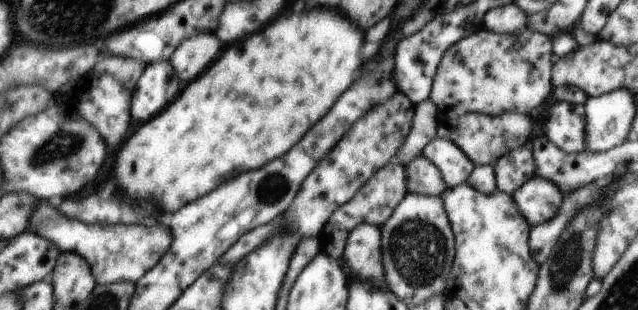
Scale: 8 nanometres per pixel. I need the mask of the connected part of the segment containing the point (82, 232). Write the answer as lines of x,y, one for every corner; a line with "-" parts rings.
42,200
42,210
34,210
34,220
30,220
30,228
48,238
50,242
58,244
60,250
80,254
92,268
94,280
98,284
112,284
112,282
136,282
140,280
152,266
158,264
158,260
168,252
172,244
172,232
166,224
150,220
148,226
144,224
114,224
114,226
90,226
80,224
76,220
64,218
60,212
56,212
54,206
50,206
46,200

